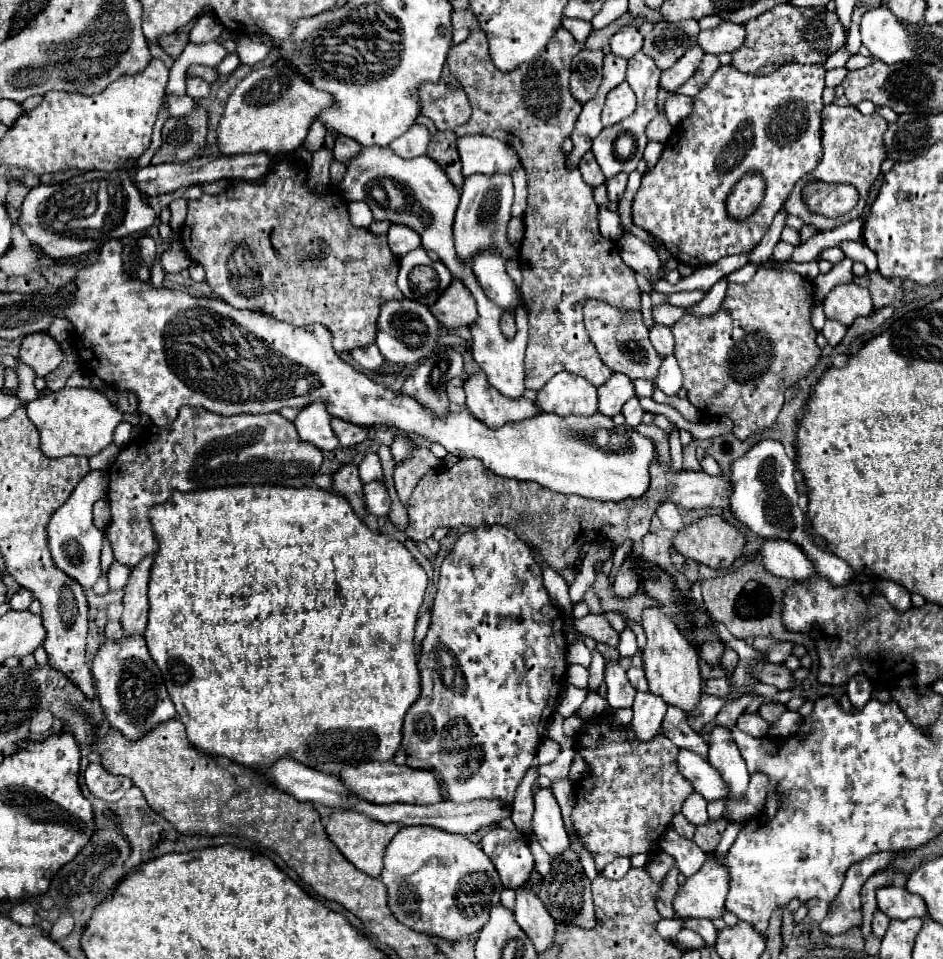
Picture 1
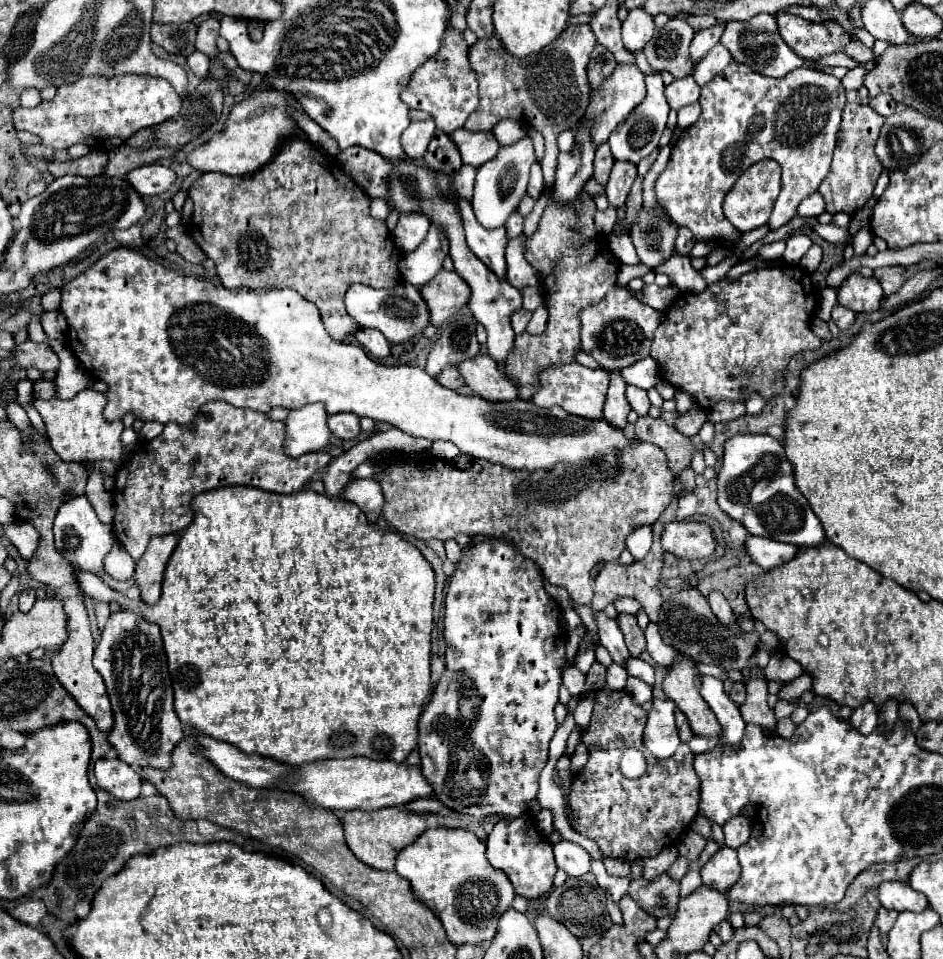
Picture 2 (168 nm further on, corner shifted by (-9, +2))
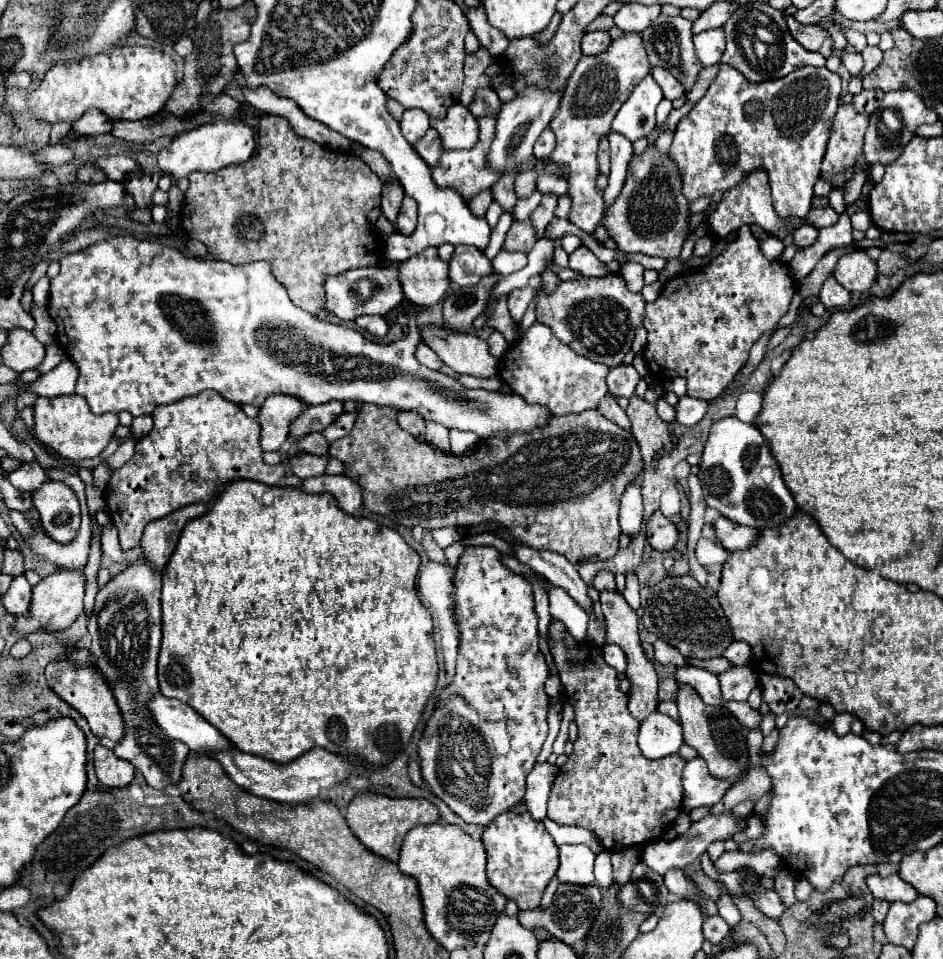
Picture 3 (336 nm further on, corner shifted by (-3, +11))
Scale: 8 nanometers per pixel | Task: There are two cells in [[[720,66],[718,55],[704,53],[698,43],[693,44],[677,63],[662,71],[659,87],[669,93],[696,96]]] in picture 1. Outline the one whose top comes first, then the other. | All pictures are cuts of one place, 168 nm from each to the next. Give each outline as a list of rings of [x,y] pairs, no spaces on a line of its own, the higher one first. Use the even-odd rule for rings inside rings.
[[[698,43],[693,44],[686,49],[685,55],[682,55],[677,63],[673,64],[668,70],[662,71],[659,87],[670,92],[677,92],[684,82],[694,75],[704,57],[704,50]]]
[[[705,53],[697,70],[694,72],[687,82],[682,84],[681,88],[678,88],[677,93],[686,96],[696,96],[704,86],[708,83],[708,80],[712,77],[715,70],[721,66],[718,55]]]

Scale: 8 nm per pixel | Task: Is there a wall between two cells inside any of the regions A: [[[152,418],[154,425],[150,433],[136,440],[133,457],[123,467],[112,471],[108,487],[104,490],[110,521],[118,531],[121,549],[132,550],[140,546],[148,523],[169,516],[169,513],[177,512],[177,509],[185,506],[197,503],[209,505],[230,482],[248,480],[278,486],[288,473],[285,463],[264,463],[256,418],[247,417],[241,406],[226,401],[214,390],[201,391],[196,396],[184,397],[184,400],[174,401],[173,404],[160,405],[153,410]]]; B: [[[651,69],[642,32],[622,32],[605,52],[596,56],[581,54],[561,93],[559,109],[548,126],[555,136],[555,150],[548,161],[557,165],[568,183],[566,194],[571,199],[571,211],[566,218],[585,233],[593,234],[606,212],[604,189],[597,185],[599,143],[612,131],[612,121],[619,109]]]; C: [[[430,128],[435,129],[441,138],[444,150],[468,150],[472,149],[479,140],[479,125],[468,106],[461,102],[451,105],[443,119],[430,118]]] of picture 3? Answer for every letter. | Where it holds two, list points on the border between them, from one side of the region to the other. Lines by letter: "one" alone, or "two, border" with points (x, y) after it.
A: one
B: one
C: one

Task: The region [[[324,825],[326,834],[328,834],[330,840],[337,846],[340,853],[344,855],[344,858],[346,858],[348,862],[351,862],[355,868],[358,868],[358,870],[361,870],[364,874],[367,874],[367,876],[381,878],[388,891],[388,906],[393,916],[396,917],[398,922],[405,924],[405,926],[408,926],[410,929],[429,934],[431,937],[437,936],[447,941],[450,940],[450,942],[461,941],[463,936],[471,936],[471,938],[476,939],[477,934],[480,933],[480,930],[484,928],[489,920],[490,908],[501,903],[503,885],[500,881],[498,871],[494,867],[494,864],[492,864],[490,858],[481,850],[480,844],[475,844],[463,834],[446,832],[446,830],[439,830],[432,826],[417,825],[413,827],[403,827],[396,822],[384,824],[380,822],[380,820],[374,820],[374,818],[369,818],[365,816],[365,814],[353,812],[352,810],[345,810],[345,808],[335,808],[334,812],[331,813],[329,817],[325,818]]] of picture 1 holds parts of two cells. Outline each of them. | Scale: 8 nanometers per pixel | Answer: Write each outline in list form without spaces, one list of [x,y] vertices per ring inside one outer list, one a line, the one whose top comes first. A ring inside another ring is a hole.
[[[335,808],[334,812],[325,818],[324,825],[326,834],[340,850],[340,853],[344,855],[344,858],[351,862],[355,868],[372,878],[380,877],[386,848],[397,832],[400,831],[400,828],[403,827],[396,822],[384,824],[380,820],[374,820],[365,814],[345,810],[345,808]]]
[[[417,825],[400,828],[400,831],[397,832],[394,839],[390,841],[390,844],[386,848],[380,878],[388,891],[388,906],[398,922],[405,924],[405,926],[408,926],[410,929],[429,934],[431,937],[437,936],[438,938],[443,938],[447,941],[450,940],[450,942],[461,941],[463,936],[471,936],[471,938],[476,939],[477,934],[480,933],[480,930],[484,928],[489,920],[490,908],[501,903],[503,885],[500,881],[500,875],[498,875],[498,871],[494,867],[494,864],[492,864],[490,858],[488,858],[488,856],[484,854],[484,851],[481,850],[480,844],[475,844],[463,834],[446,832],[446,830],[439,830],[432,826]]]

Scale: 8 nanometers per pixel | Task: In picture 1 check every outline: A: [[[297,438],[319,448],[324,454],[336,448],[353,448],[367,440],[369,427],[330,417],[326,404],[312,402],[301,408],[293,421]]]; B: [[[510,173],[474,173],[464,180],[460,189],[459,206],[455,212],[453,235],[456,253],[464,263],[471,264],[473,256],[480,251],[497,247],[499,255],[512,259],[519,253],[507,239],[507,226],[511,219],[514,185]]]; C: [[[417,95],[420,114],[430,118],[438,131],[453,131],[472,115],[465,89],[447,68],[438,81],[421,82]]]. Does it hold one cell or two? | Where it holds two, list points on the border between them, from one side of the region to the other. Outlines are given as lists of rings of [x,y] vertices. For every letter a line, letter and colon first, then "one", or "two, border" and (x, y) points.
A: two, border (331, 417), (330, 427), (339, 446)
B: one
C: one

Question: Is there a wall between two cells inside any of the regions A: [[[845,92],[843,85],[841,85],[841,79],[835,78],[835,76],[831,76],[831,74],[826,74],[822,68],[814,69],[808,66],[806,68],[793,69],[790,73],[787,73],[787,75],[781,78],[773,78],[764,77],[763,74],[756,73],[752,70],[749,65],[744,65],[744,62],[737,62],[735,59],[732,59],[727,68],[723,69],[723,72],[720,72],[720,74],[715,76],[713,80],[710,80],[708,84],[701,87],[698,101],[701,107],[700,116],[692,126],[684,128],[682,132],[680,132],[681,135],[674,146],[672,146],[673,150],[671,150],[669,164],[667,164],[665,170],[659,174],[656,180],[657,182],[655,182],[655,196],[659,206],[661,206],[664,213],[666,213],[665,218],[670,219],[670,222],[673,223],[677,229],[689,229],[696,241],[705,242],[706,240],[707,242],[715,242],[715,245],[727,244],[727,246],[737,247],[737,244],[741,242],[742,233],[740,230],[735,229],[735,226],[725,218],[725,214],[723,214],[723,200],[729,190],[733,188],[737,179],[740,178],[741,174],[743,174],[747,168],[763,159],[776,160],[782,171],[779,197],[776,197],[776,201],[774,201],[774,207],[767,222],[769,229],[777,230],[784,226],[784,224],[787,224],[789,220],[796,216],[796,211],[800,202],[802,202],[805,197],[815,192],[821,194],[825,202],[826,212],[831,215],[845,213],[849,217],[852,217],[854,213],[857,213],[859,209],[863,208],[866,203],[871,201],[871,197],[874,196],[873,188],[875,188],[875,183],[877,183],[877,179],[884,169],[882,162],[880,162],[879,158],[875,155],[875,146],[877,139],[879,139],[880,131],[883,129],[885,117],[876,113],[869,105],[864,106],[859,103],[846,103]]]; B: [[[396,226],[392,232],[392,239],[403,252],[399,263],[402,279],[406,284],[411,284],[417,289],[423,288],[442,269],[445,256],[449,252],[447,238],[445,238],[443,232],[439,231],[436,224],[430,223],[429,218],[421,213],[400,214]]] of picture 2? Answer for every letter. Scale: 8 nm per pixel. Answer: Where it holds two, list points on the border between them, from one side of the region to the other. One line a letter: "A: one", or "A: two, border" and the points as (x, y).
A: two, border (846, 103), (841, 110), (841, 118), (829, 170), (818, 184), (817, 191)
B: two, border (430, 223), (422, 242), (415, 249), (403, 252)

